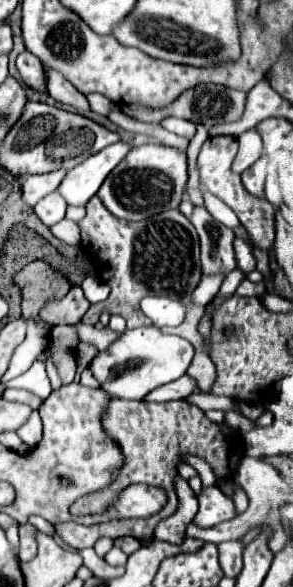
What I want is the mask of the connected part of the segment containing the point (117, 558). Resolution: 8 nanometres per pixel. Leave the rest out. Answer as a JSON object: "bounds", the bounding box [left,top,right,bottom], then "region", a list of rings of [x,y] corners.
{"bounds":[104,547,128,565],"region":[[[112,547],[112,549],[105,555],[104,559],[107,563],[110,563],[110,565],[124,565],[126,559],[128,559],[128,555],[122,553],[122,549]]]}

